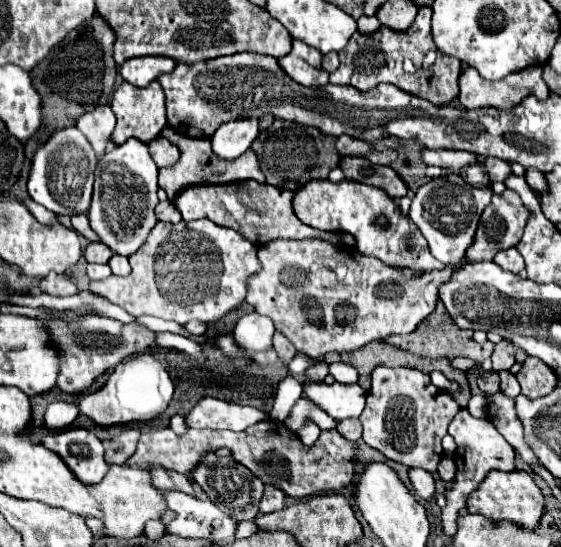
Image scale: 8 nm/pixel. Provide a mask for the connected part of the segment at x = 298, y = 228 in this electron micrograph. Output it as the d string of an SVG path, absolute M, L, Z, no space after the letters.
M236 181L226 185L192 185L190 189L182 189L182 193L178 193L174 205L180 209L186 221L206 217L220 227L230 227L242 233L242 237L246 237L256 245L264 245L274 239L308 239L308 237L320 237L324 241L342 245L340 233L324 233L304 225L292 211L292 195L294 193L288 189L262 185L258 181Z

